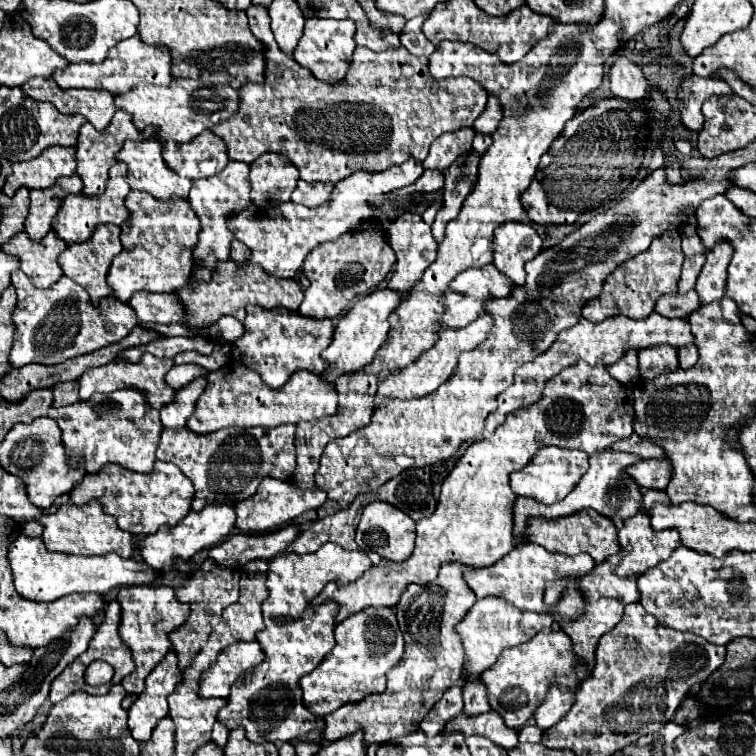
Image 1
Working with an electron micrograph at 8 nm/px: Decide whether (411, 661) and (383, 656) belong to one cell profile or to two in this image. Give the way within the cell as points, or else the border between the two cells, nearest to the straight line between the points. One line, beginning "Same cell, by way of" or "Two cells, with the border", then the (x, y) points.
Two cells, with the border (370, 694), (381, 693), (381, 691), (387, 688), (387, 673), (393, 670), (394, 666), (398, 665), (399, 659), (403, 656), (405, 640), (397, 619)

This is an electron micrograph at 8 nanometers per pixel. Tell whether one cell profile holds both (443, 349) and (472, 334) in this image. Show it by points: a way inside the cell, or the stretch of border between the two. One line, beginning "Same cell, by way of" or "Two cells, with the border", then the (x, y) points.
Same cell, by way of (458, 345)

